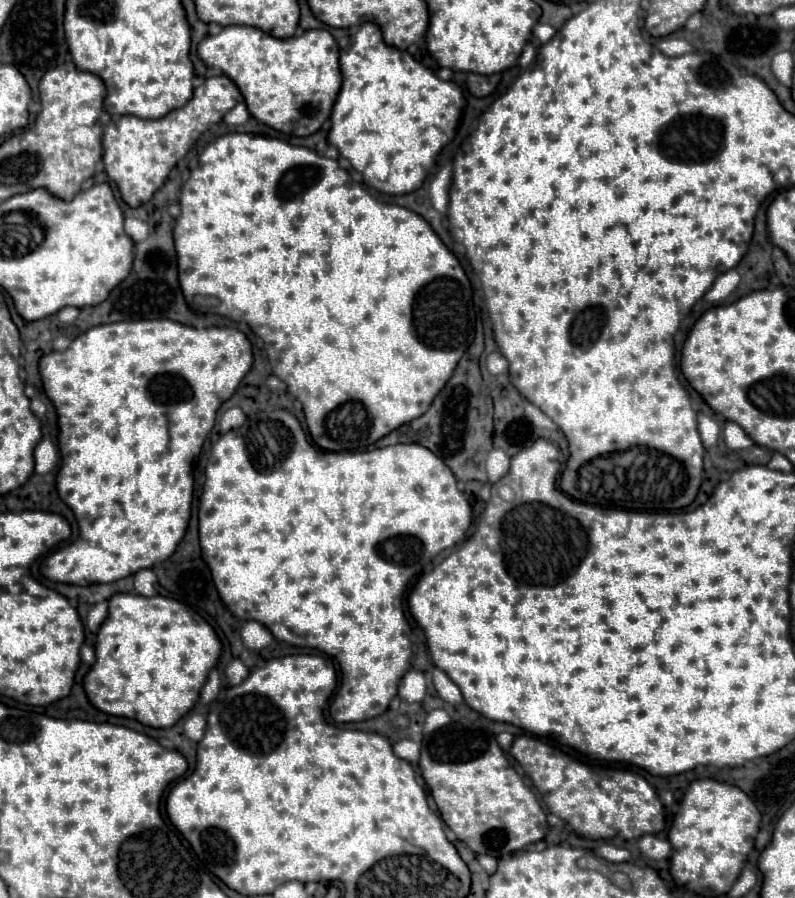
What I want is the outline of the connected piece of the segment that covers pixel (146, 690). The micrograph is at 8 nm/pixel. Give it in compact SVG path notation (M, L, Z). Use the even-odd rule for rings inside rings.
M115 594L109 600L109 616L97 634L97 662L83 686L93 706L107 714L169 728L197 702L209 670L221 656L221 646L213 626L201 616L195 620L193 612L173 598Z

